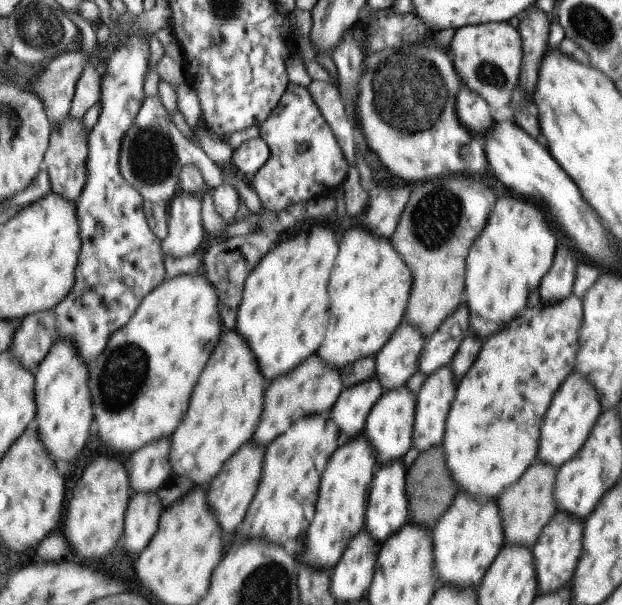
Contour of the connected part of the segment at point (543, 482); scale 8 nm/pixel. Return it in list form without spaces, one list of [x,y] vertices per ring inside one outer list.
[[[537,460],[530,470],[513,487],[507,489],[497,502],[502,514],[505,545],[533,549],[543,530],[558,513],[554,498],[558,470]]]

